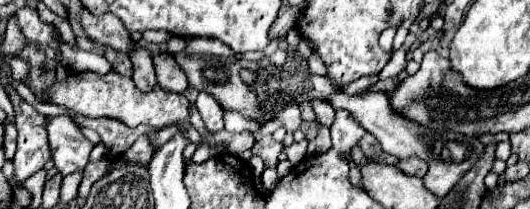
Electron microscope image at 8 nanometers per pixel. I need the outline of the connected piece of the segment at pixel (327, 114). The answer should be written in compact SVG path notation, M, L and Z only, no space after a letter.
M312 99L310 105L312 105L318 121L320 121L322 125L330 127L332 121L334 121L334 109L330 109L330 103L326 103L326 101L322 101L322 99Z

